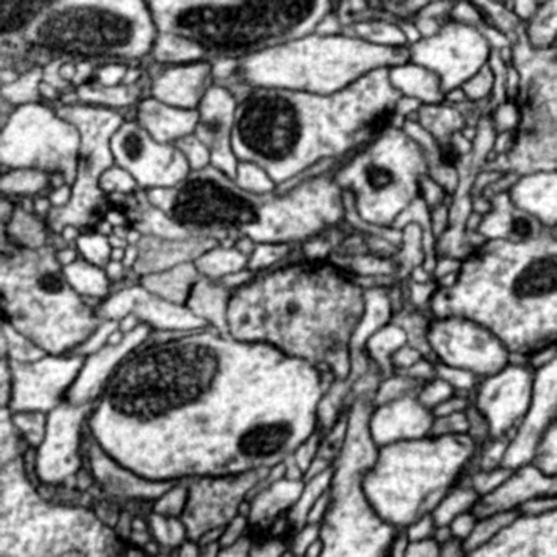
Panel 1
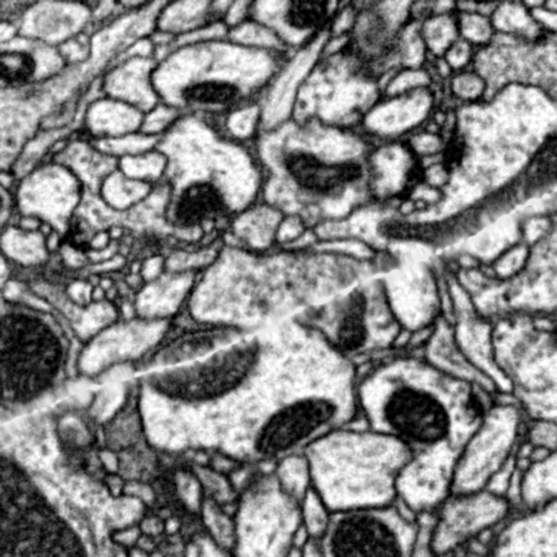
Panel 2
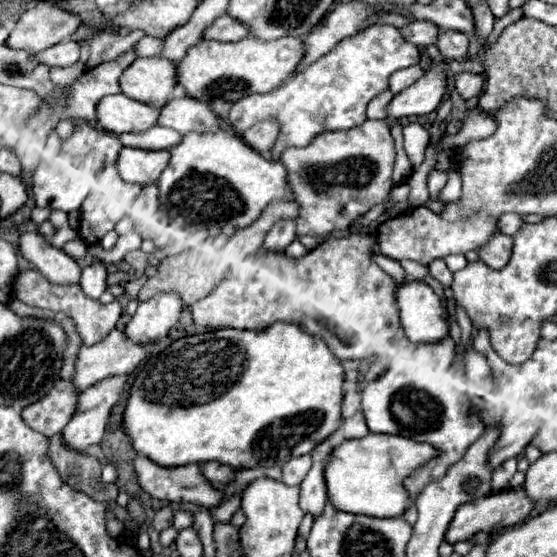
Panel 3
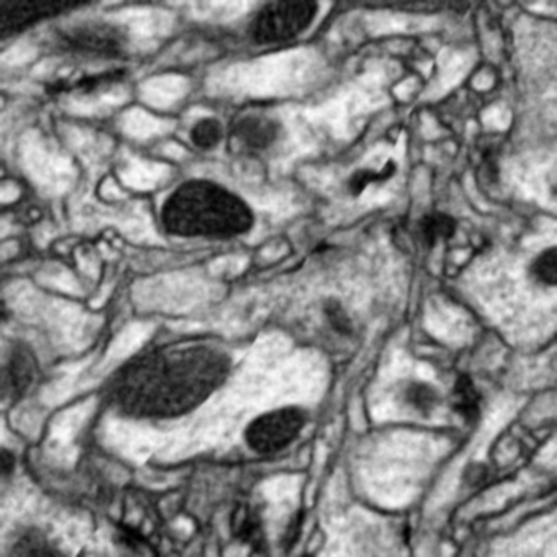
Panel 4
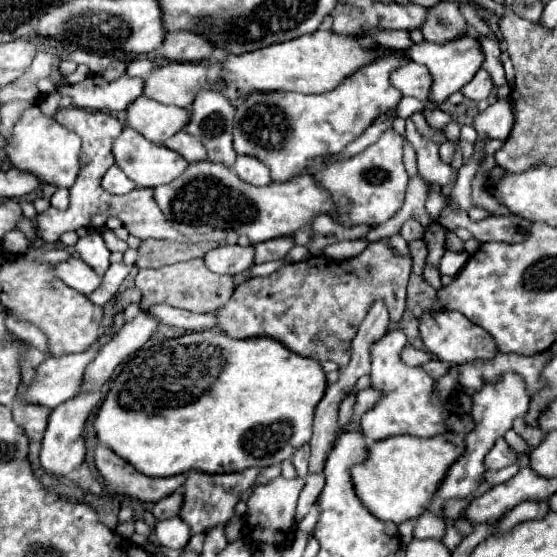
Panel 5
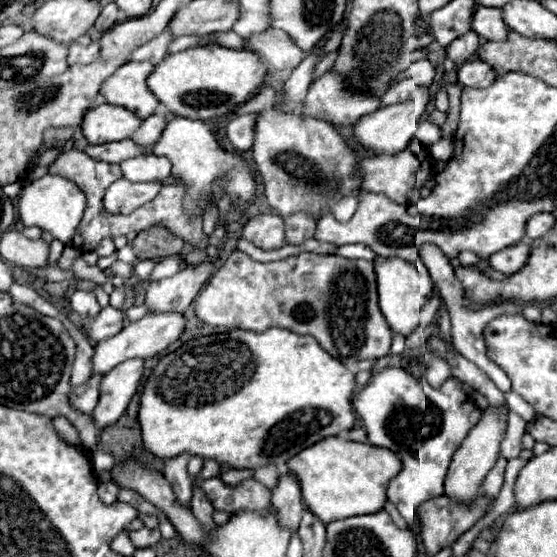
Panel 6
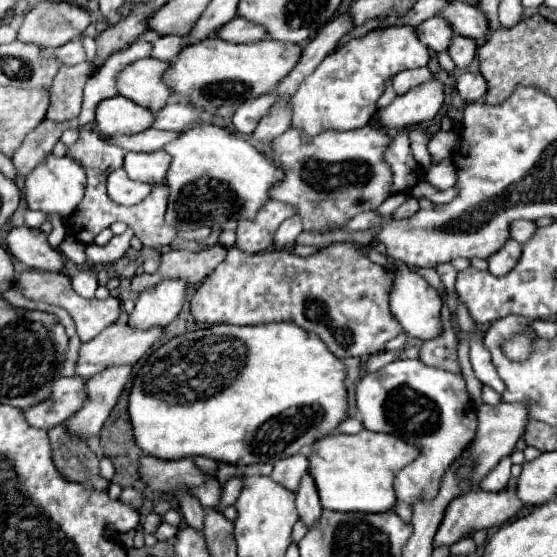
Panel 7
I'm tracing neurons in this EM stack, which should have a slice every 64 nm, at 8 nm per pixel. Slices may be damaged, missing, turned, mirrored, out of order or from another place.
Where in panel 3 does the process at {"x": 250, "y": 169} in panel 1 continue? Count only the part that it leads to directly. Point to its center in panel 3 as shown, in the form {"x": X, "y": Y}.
{"x": 261, "y": 138}

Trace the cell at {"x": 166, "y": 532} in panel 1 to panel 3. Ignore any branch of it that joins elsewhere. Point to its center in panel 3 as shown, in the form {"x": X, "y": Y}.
{"x": 188, "y": 543}

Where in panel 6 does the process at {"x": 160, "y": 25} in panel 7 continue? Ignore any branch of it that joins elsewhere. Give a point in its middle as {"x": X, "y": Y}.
{"x": 204, "y": 16}

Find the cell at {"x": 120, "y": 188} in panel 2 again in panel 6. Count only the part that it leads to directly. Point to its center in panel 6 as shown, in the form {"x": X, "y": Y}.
{"x": 123, "y": 197}

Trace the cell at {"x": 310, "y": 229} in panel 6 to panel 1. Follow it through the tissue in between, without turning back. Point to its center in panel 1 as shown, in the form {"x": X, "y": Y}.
{"x": 266, "y": 255}

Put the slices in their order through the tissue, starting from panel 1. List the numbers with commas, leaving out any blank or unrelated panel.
1, 5, 4, 3, 7, 2, 6

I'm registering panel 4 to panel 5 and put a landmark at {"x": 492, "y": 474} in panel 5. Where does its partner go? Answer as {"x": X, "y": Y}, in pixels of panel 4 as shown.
{"x": 497, "y": 466}

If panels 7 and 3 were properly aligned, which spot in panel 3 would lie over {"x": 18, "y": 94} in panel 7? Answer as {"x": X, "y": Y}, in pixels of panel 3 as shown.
{"x": 13, "y": 92}

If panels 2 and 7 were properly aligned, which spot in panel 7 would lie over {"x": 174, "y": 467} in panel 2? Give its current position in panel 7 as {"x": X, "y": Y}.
{"x": 170, "y": 469}

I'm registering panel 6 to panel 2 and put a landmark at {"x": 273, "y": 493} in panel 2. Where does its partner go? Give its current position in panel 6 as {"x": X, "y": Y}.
{"x": 269, "y": 502}

